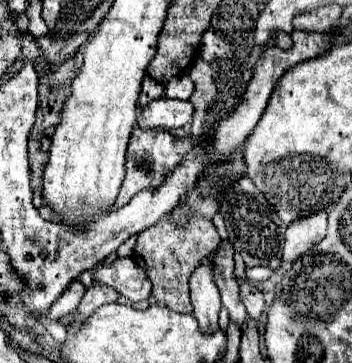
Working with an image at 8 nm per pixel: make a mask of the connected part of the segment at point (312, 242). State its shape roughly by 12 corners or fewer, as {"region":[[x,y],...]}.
{"region":[[326,212],[292,222],[282,260],[292,264],[326,234]]}

